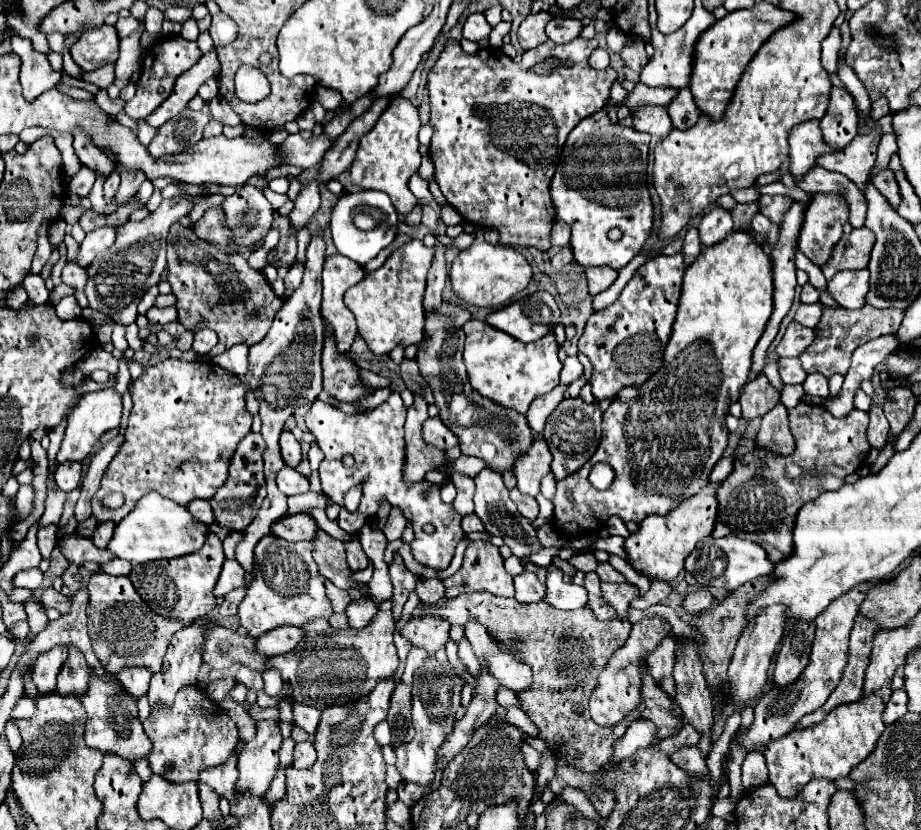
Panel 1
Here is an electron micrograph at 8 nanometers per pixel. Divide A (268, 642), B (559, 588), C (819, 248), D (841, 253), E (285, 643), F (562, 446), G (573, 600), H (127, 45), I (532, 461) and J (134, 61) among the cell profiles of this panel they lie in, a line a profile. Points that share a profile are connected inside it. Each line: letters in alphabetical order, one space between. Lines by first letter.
A E
B G
C
D
F
H J
I

